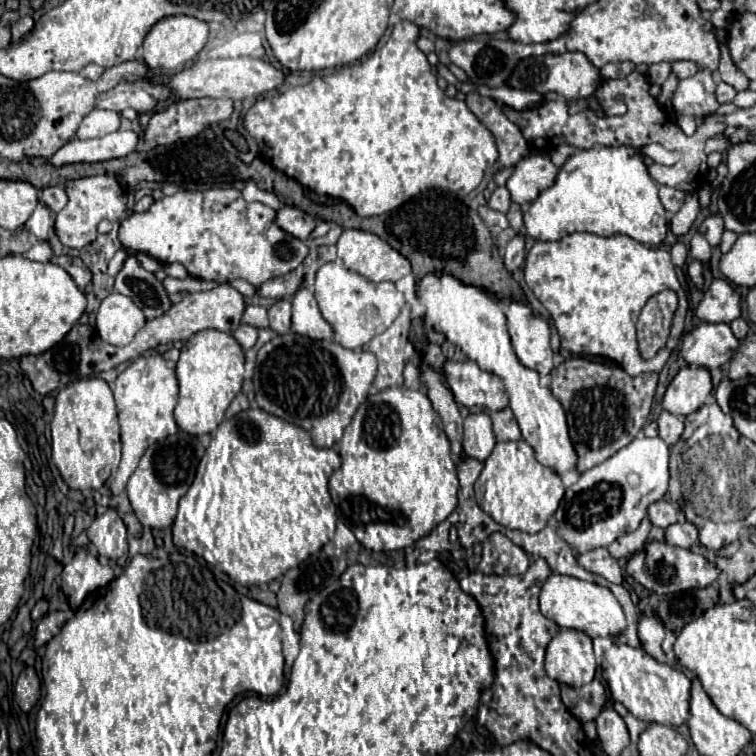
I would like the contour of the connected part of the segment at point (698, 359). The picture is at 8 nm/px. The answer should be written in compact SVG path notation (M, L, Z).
M703 322L683 336L681 355L687 364L697 367L719 368L731 360L739 348L729 324Z

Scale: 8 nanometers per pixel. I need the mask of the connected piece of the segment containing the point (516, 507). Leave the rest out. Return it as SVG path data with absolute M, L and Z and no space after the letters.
M525 440L497 442L495 450L485 460L483 472L475 482L475 490L483 490L481 508L497 524L531 534L547 526L565 494L565 486L559 474L547 466L541 466L535 460L533 448Z

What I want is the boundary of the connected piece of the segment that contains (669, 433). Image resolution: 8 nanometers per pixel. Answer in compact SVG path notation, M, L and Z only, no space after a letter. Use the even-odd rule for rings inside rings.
M665 410L659 414L657 424L659 424L659 438L665 444L675 444L679 440L679 436L683 434L683 420Z

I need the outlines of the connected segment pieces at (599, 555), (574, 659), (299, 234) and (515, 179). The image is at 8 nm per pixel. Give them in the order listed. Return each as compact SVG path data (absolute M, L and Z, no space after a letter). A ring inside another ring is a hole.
M595 548L587 554L581 554L577 560L585 570L589 570L593 574L599 574L599 576L603 576L605 580L609 580L613 584L621 584L621 580L623 580L621 568L619 568L617 560L611 558L607 548Z
M559 630L545 650L545 670L549 678L573 688L591 682L597 670L591 638L579 630Z
M283 206L281 210L277 210L275 224L299 240L307 240L311 230L315 228L315 220L307 212L293 206Z
M531 152L529 156L521 158L515 166L515 172L507 180L507 190L511 200L517 204L533 202L541 190L555 182L557 168L549 156L541 152Z

